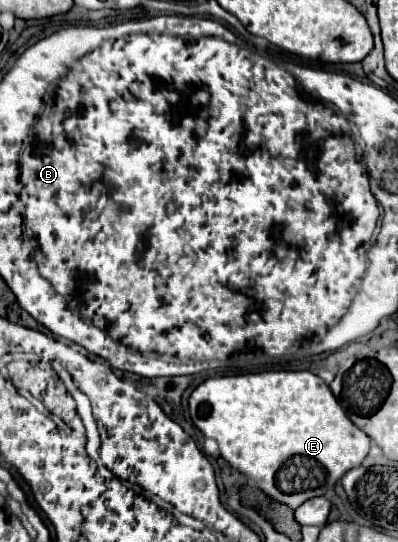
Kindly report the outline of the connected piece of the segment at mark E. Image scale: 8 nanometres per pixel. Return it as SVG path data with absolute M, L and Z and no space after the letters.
M306 370L206 378L190 394L190 418L206 438L218 442L220 454L228 464L254 478L260 490L292 510L310 498L324 496L348 470L356 468L370 450L370 438L342 412L328 384Z

